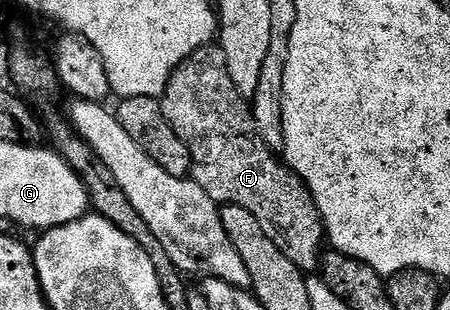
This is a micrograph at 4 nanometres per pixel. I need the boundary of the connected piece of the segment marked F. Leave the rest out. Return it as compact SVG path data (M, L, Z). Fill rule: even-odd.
M217 44L209 45L176 67L166 94L160 99L172 131L184 139L192 155L190 177L219 206L239 205L244 211L252 211L260 227L264 227L264 235L298 269L317 270L324 252L324 230L312 195L297 172L285 160L277 161L275 150L260 139L251 102L236 91L224 51Z

